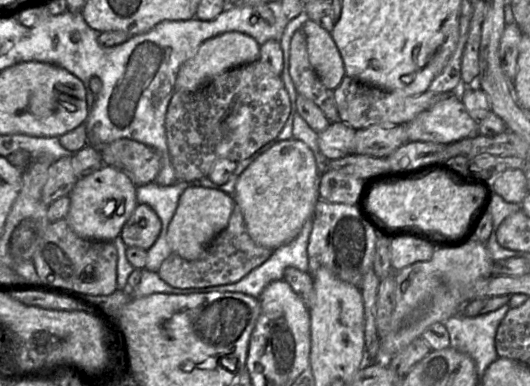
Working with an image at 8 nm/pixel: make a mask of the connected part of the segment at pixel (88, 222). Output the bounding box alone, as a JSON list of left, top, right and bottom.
[65,165,138,241]

